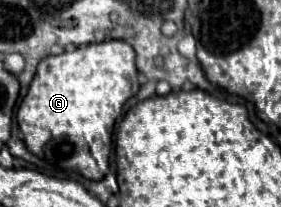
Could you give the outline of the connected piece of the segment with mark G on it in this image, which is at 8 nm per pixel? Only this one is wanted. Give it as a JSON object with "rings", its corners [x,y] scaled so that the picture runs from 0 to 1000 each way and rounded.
{"rings":[[[402,188],[367,208],[317,208],[302,227],[267,227],[260,246],[146,285],[146,304],[132,314],[125,382],[110,391],[103,449],[60,536],[60,594],[96,720],[139,768],[160,768],[217,816],[274,826],[331,874],[367,865],[388,826],[388,739],[402,700],[395,652],[409,585],[431,556],[445,488],[495,440],[480,275],[480,237],[452,198]]]}

